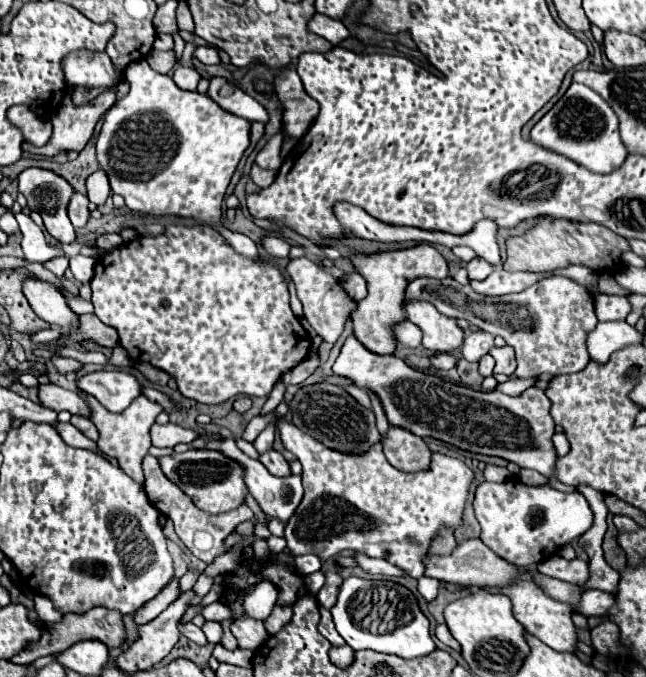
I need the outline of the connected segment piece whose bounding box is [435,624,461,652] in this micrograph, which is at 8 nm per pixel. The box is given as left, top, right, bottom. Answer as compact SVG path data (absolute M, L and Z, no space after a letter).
M447 624L437 626L437 628L435 628L435 636L437 636L437 638L439 638L439 640L445 644L445 646L449 646L449 648L453 648L453 650L457 650L457 652L461 650L461 648L459 648L459 642L457 642L457 640L451 636L451 632L449 632Z

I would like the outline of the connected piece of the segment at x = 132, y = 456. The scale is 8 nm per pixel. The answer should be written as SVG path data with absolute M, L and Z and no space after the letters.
M77 390L77 394L87 402L89 410L91 410L89 420L91 420L91 422L97 426L97 430L99 430L99 440L97 440L99 450L101 450L103 454L107 454L109 458L115 458L115 460L119 462L121 470L123 470L127 476L131 476L137 484L143 484L145 478L143 478L143 466L141 466L141 462L143 462L143 456L147 454L147 450L151 448L149 430L151 430L151 426L155 424L155 418L159 416L159 412L161 412L163 408L161 408L159 404L147 400L145 396L137 396L125 412L121 412L121 414L111 414L111 412L105 410L93 396L89 396L89 394L85 394L85 392L79 392L79 390Z

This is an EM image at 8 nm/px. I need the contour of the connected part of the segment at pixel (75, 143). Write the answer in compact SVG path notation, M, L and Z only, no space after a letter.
M111 88L109 94L97 96L93 102L83 106L73 106L69 96L61 102L57 116L53 116L53 136L43 148L33 148L31 144L23 142L23 150L55 156L59 150L77 150L81 152L87 140L91 138L97 120L105 110L109 110L115 102L115 90Z

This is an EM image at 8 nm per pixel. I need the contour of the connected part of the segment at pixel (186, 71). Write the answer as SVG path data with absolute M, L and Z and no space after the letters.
M175 66L175 72L173 72L173 80L175 80L175 84L179 86L179 88L183 88L183 90L197 90L197 84L199 84L199 80L201 80L203 76L195 70L195 68L191 68L191 66Z

